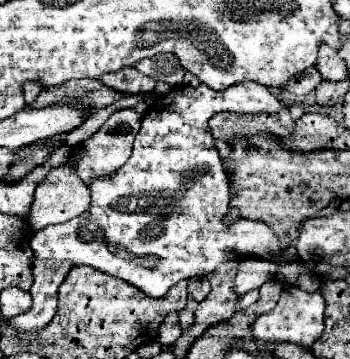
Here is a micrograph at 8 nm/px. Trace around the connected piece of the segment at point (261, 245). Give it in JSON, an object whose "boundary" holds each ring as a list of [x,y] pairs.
{"boundary":[[[251,81],[237,83],[225,91],[213,91],[203,83],[199,87],[179,85],[171,89],[167,95],[157,97],[143,119],[137,143],[133,145],[131,159],[109,177],[99,177],[89,183],[89,211],[67,223],[45,227],[43,231],[37,231],[33,235],[29,245],[35,253],[35,259],[71,261],[73,267],[91,265],[97,271],[103,271],[107,275],[119,277],[135,285],[149,297],[163,297],[179,281],[207,277],[219,265],[229,263],[233,259],[249,255],[265,259],[275,257],[275,253],[279,251],[279,239],[275,239],[271,227],[267,227],[263,221],[237,219],[231,225],[225,223],[225,215],[229,213],[231,201],[231,185],[221,165],[219,151],[215,147],[215,139],[211,135],[208,121],[221,111],[243,111],[241,107],[251,107],[251,115],[277,115],[283,109],[283,103],[267,87]]]}

